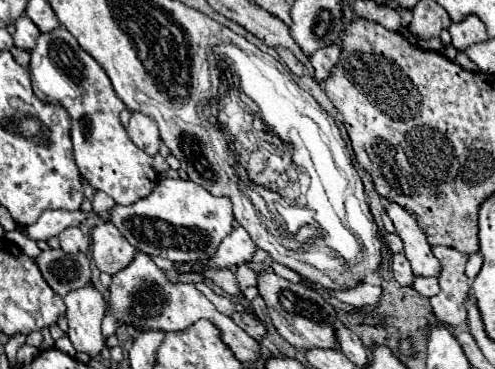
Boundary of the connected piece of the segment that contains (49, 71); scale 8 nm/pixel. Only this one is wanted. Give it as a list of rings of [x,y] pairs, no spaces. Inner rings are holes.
[[[63,26],[41,34],[31,50],[29,72],[33,86],[43,92],[51,104],[63,106],[69,112],[73,152],[81,176],[95,190],[109,194],[123,206],[147,198],[157,184],[157,176],[151,166],[153,158],[129,140],[119,122],[119,114],[125,110],[125,104],[115,94],[101,64],[77,44],[73,34]]]

